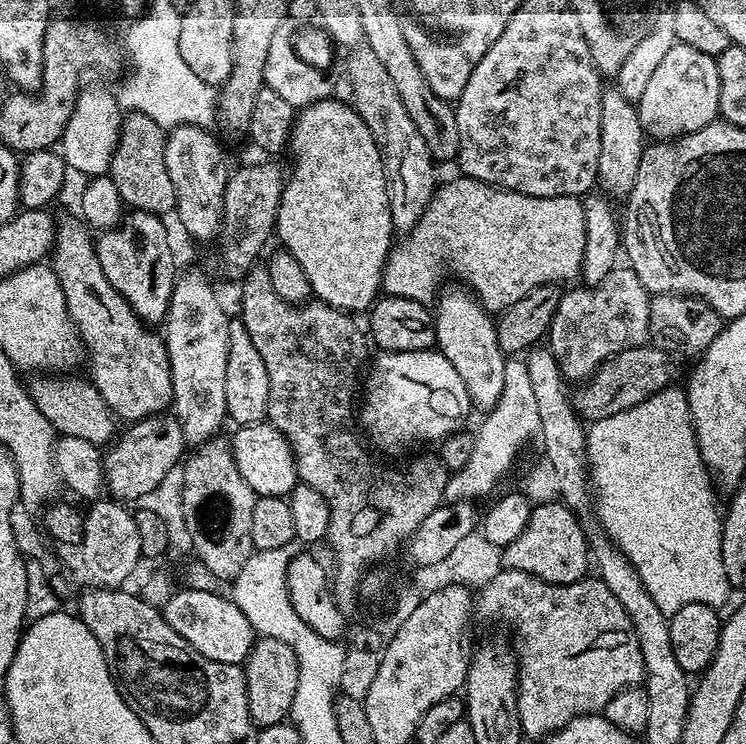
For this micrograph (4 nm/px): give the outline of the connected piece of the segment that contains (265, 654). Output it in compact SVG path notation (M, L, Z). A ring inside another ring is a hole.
M264 634L253 644L242 667L246 678L246 702L252 723L262 728L285 723L292 710L294 690L298 690L300 681L300 663L296 651L290 644L282 642L282 638Z

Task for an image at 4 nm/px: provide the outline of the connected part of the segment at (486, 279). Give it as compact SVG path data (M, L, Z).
M460 174L457 177L437 187L418 226L393 243L384 264L382 281L387 295L431 305L441 291L440 283L448 272L453 272L458 279L465 280L460 282L467 285L471 295L488 313L499 314L514 306L518 298L526 298L539 284L560 284L579 277L582 254L586 250L586 218L583 203L577 197L538 198L476 180L473 176Z

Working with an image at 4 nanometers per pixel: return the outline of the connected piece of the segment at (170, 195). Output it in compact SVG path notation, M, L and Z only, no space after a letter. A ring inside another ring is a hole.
M129 111L123 117L120 137L112 156L110 175L114 186L118 186L118 194L129 209L149 212L158 217L175 209L174 182L170 182L170 174L166 170L165 139L166 129L146 114Z

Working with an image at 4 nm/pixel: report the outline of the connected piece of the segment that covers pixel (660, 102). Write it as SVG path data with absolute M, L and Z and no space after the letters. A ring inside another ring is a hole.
M676 43L666 53L666 58L662 58L658 70L654 70L654 74L650 74L650 82L646 85L646 91L643 92L638 103L638 111L645 137L656 142L676 140L679 136L697 132L707 124L713 123L720 111L720 79L718 78L716 57L702 54L702 50L694 50L694 46Z

